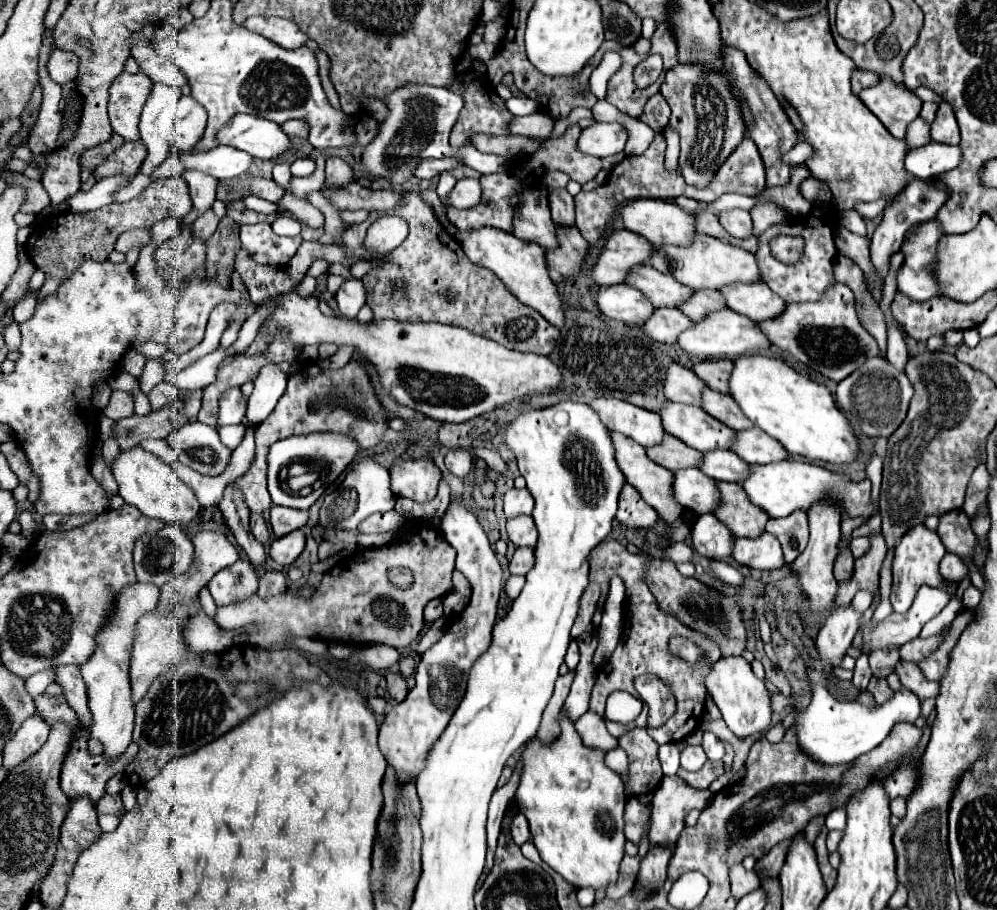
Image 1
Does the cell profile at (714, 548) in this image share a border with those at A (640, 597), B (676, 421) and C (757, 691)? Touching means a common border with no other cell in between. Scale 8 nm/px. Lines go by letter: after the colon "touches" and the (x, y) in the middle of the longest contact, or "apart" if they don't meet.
A: apart
B: apart
C: apart

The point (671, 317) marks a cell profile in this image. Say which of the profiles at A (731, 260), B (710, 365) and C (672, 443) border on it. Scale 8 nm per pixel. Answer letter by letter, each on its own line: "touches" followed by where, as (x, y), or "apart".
A: apart
B: apart
C: apart

